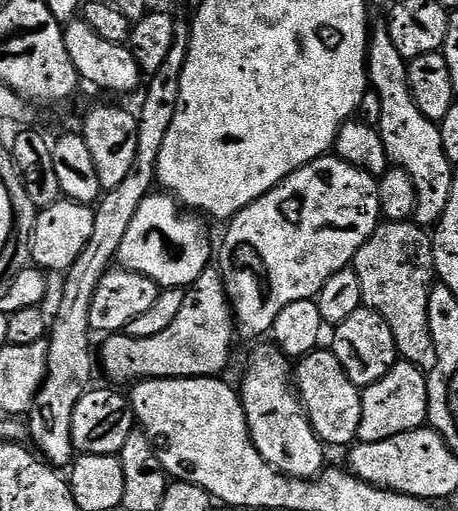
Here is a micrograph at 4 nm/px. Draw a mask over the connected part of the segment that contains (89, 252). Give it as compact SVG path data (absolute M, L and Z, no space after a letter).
M175 19L172 50L168 50L164 66L149 73L148 83L145 85L146 97L142 100L142 109L137 109L136 112L136 162L132 162L132 171L126 175L124 182L120 182L120 186L103 191L94 208L92 238L88 238L88 246L84 246L80 258L76 258L74 265L64 273L67 284L62 288L58 317L55 320L53 318L48 328L46 380L42 383L42 388L36 394L34 404L28 413L29 439L32 444L34 440L33 447L54 466L69 465L76 456L72 442L72 414L76 410L76 402L80 402L80 398L91 387L90 379L94 376L94 368L96 372L96 352L95 349L94 352L90 349L90 303L100 278L110 271L115 263L120 242L124 242L124 233L128 231L136 210L140 210L140 202L144 202L144 198L151 195L155 187L160 146L164 146L164 137L172 127L172 118L176 118L176 106L180 103L180 74L184 74L184 62L188 58L191 27L189 19Z

